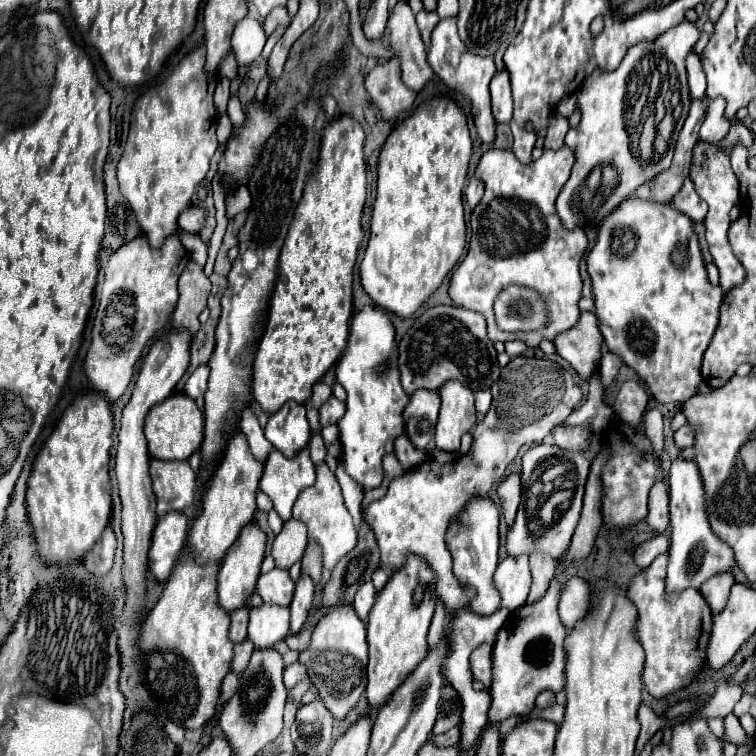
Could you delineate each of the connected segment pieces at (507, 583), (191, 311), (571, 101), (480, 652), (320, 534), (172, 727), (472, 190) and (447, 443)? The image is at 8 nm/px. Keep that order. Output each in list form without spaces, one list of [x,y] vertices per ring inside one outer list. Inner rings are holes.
[[[527,555],[503,559],[497,565],[493,579],[495,579],[495,587],[501,595],[501,607],[505,607],[509,611],[523,607],[527,593],[529,593],[529,585],[531,585]]]
[[[189,261],[179,277],[179,301],[173,311],[173,325],[187,327],[193,335],[199,329],[199,313],[205,309],[211,283],[203,267]]]
[[[567,95],[567,97],[557,105],[557,113],[563,115],[565,119],[569,119],[569,117],[573,115],[575,107],[577,107],[577,97],[575,97],[575,95]]]
[[[479,645],[469,657],[473,681],[479,681],[483,689],[491,685],[491,645]]]
[[[319,463],[319,465],[315,465],[315,473],[317,473],[315,485],[305,489],[299,495],[299,499],[293,507],[293,519],[307,525],[307,541],[319,545],[319,549],[323,553],[323,567],[333,569],[337,565],[337,561],[355,547],[357,529],[353,525],[349,511],[343,505],[341,489],[339,489],[339,483],[337,483],[333,471],[325,463]]]
[[[167,721],[165,723],[165,733],[167,733],[167,737],[173,741],[173,743],[181,743],[183,741],[183,727],[179,727],[179,725],[175,725],[175,723],[171,723],[171,721]]]
[[[471,177],[471,179],[469,179],[469,185],[467,185],[465,193],[463,193],[463,197],[465,197],[467,207],[469,207],[469,209],[475,209],[475,205],[477,205],[477,203],[481,201],[481,197],[483,197],[483,183],[481,183],[477,177]]]
[[[449,381],[439,389],[441,411],[435,427],[435,443],[443,451],[457,451],[461,437],[475,425],[473,391],[459,381]]]

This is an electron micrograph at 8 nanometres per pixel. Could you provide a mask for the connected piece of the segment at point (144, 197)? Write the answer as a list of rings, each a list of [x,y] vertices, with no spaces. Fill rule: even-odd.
[[[199,45],[195,51],[189,51],[161,81],[159,87],[153,87],[149,89],[141,99],[137,99],[135,107],[133,107],[133,113],[131,113],[131,127],[129,127],[129,135],[127,135],[127,141],[125,141],[125,149],[123,149],[123,155],[121,155],[121,161],[117,165],[117,181],[119,181],[119,189],[121,193],[125,195],[125,199],[131,203],[133,207],[133,213],[137,215],[137,221],[143,229],[143,233],[147,235],[149,239],[149,245],[153,247],[161,247],[163,239],[171,233],[177,231],[177,217],[181,215],[181,211],[185,211],[189,207],[189,199],[191,195],[197,191],[199,183],[203,181],[207,169],[209,169],[209,161],[211,157],[215,155],[219,143],[217,143],[217,137],[215,137],[215,125],[217,125],[217,111],[215,111],[215,105],[213,105],[213,83],[209,81],[209,75],[205,73],[205,47]]]

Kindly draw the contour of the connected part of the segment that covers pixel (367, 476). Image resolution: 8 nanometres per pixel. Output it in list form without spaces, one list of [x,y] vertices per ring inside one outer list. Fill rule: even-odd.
[[[363,307],[353,313],[349,345],[337,363],[337,383],[347,391],[347,411],[337,423],[341,463],[363,489],[375,489],[383,479],[381,459],[393,451],[393,441],[403,433],[403,409],[409,403],[399,379],[395,327],[381,309]]]

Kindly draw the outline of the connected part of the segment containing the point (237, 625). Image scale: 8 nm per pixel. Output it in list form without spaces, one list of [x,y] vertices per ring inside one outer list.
[[[245,607],[231,611],[231,629],[229,629],[229,639],[233,643],[241,643],[247,637],[247,621],[249,621],[249,611]]]

